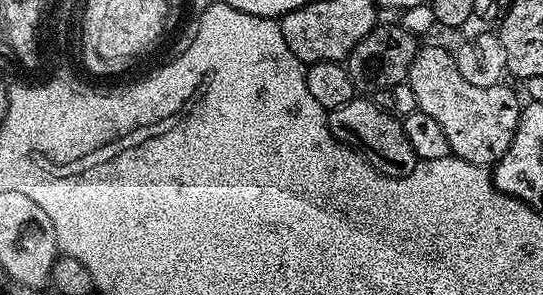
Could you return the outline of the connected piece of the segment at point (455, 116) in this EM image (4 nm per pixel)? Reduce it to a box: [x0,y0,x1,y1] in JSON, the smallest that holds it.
[408,45,523,168]

